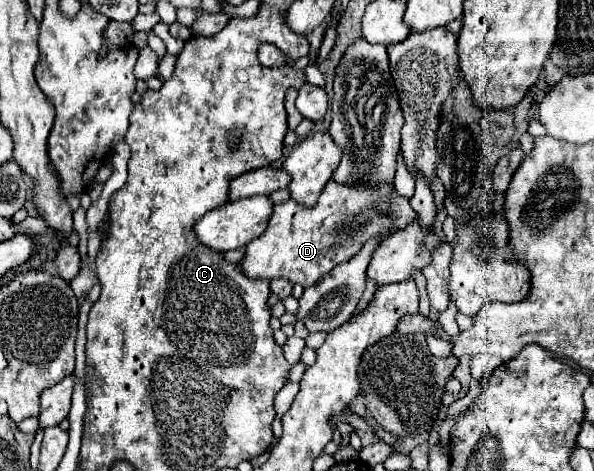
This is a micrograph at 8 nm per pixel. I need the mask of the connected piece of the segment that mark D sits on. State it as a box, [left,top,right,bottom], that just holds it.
[240,180,418,288]

